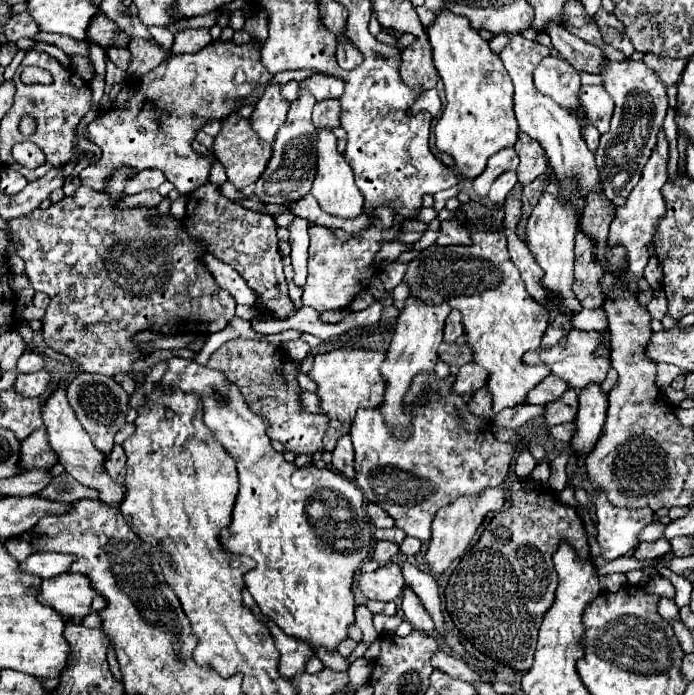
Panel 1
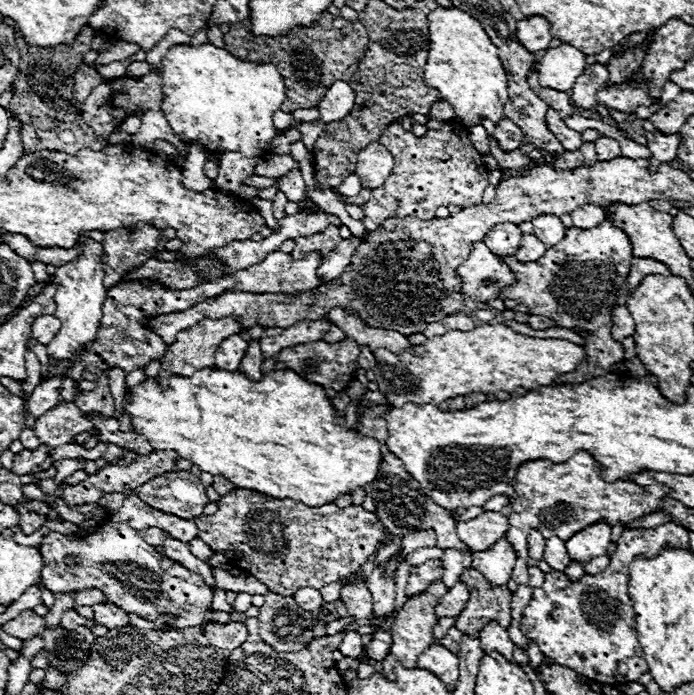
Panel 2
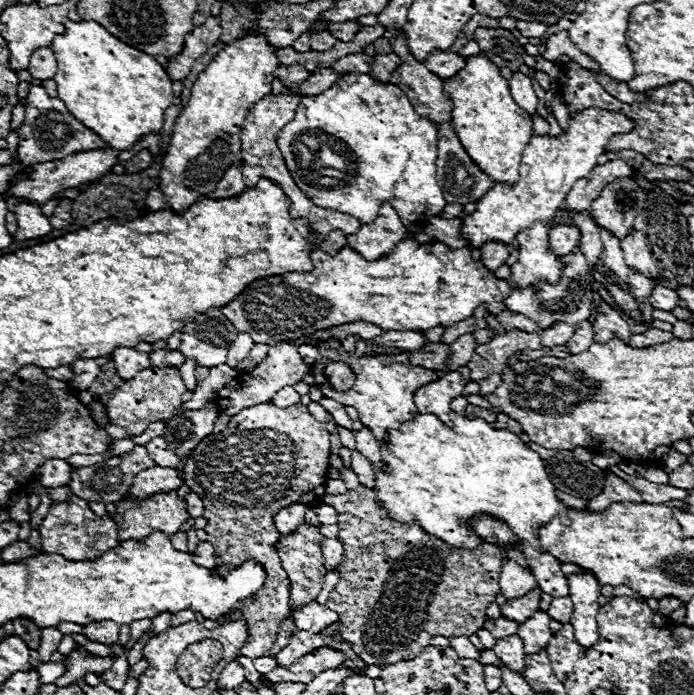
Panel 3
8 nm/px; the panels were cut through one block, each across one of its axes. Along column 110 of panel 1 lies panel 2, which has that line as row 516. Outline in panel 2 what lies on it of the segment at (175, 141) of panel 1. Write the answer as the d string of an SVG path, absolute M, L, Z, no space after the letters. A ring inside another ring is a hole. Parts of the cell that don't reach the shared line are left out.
M128 496L122 508L110 514L98 526L98 532L84 536L82 540L70 540L60 532L52 532L42 540L40 552L44 556L44 568L40 572L40 582L52 590L54 594L80 592L80 590L102 590L110 592L114 588L114 606L128 610L128 606L136 604L136 598L144 598L146 588L146 608L138 608L138 616L154 622L160 614L172 614L174 618L168 622L164 630L178 630L190 626L202 626L212 622L212 588L204 582L204 578L196 572L190 572L180 562L170 560L154 550L154 546L146 544L142 530L150 526L158 526L174 540L194 540L196 524L192 520L180 520L178 516L160 512L144 504L138 496Z

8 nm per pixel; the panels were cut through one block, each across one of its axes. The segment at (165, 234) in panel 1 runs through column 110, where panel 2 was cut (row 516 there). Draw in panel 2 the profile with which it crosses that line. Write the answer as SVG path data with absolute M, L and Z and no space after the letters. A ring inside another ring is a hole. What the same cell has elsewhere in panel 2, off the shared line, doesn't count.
M234 488L226 496L218 500L218 512L212 516L198 516L198 538L204 540L214 552L220 554L234 554L240 558L236 568L256 576L262 584L268 586L270 592L278 592L280 596L294 596L300 588L324 588L330 582L346 578L354 574L370 554L374 554L376 544L384 538L386 530L374 512L364 510L362 506L346 506L338 508L334 504L324 504L320 508L308 508L294 500L276 500L268 498L260 492Z

